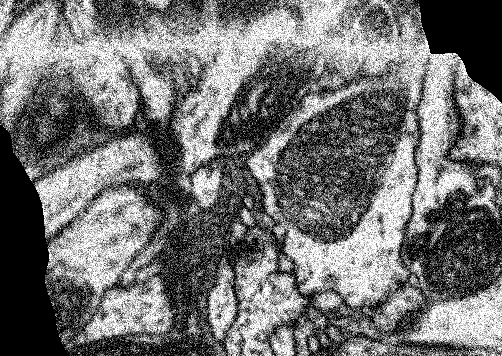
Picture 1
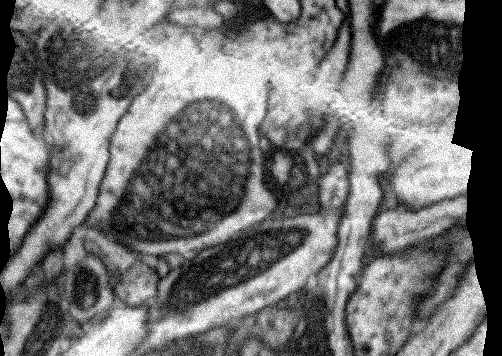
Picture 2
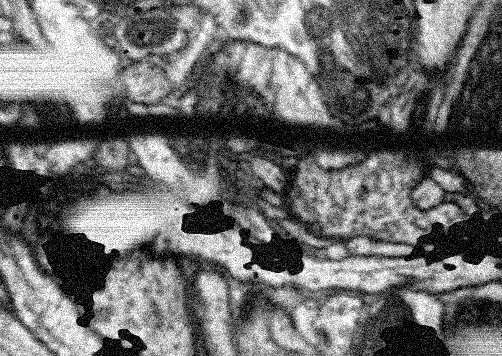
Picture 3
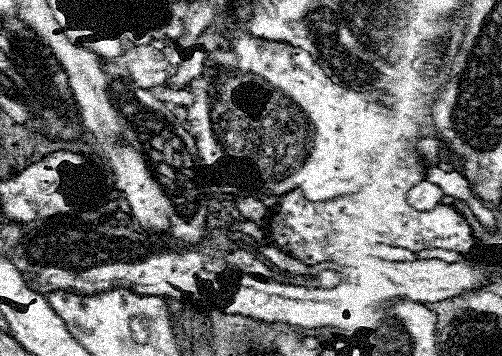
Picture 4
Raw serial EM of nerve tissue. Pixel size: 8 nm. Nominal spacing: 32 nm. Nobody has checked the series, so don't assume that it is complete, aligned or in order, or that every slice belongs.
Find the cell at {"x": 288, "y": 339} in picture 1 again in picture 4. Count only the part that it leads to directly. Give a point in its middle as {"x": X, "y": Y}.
{"x": 426, "y": 195}

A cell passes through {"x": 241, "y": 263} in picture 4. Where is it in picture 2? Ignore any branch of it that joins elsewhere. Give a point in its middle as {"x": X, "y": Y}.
{"x": 334, "y": 186}

